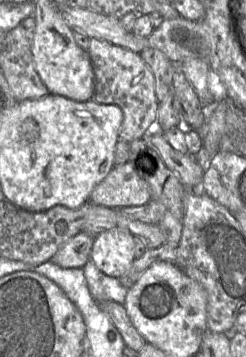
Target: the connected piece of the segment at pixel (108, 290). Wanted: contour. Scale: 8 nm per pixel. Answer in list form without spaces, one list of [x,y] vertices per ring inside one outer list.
[[[88,261],[82,270],[88,289],[98,303],[114,301],[124,304],[128,289],[120,283],[119,278],[104,274],[92,261]]]

